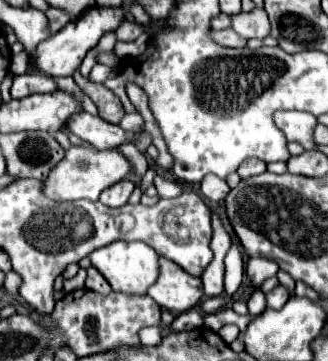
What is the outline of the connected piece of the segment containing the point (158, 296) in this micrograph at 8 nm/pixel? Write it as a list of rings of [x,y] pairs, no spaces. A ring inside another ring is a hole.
[[[159,258],[161,274],[159,280],[149,288],[149,296],[165,310],[173,314],[187,312],[195,308],[203,298],[201,278],[185,274],[181,266],[169,262],[167,258]]]

